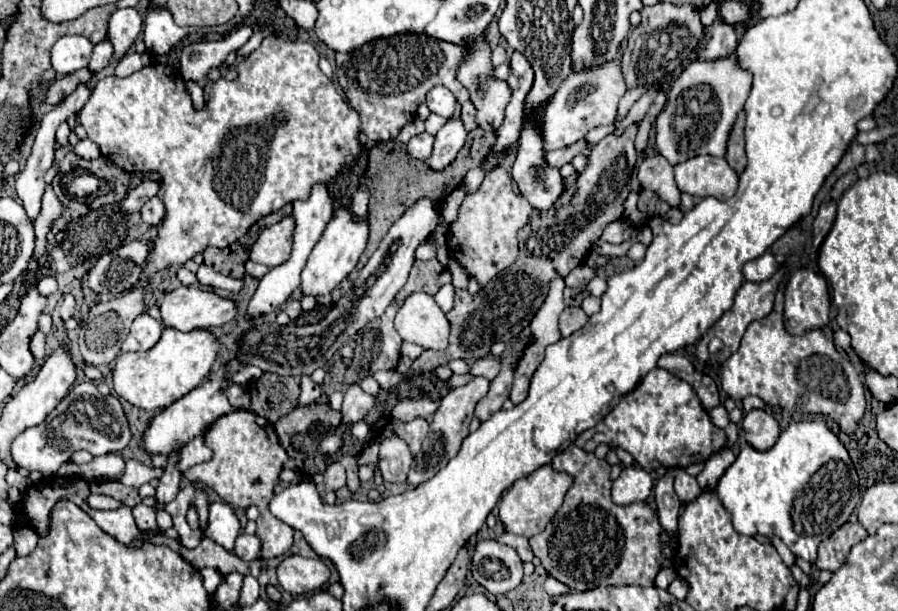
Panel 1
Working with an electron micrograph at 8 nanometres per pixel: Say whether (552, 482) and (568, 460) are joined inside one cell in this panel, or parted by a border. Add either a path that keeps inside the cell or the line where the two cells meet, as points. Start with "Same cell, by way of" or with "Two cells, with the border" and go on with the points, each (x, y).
Two cells, with the border (537, 535), (545, 530), (549, 521), (557, 513), (559, 507), (563, 504), (567, 491), (572, 485), (572, 477), (565, 472), (555, 471), (551, 464)

